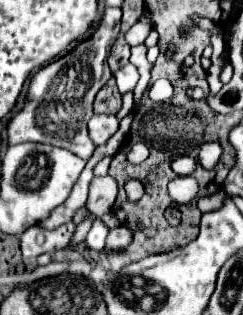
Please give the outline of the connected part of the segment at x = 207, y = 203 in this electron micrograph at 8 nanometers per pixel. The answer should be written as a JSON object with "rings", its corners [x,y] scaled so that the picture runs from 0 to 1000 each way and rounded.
{"rings":[[[901,603],[901,610],[868,616],[868,622],[819,629],[811,654],[819,654],[819,667],[827,667],[827,673],[877,673],[877,667],[909,660],[909,648],[918,648],[918,635],[926,635],[926,629],[934,629],[934,616],[926,616],[918,603]]]}

